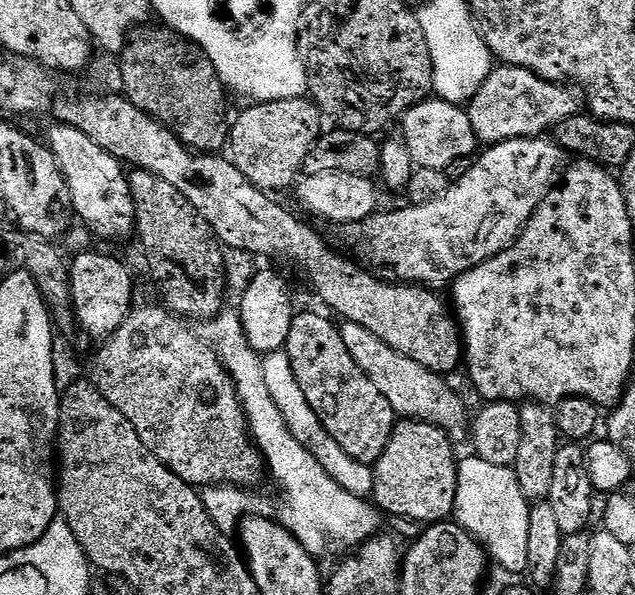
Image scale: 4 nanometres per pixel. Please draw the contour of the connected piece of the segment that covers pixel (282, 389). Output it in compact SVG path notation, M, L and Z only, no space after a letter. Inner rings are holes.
M283 351L264 354L261 366L263 379L267 382L267 392L271 394L271 399L275 399L275 407L279 407L279 415L283 415L283 423L287 423L287 431L291 431L291 435L295 435L295 439L299 439L299 443L307 447L311 455L315 455L323 471L327 471L327 475L331 475L331 479L335 479L335 483L339 483L343 491L351 491L351 495L356 497L368 498L373 492L372 468L351 459L351 455L347 455L347 451L343 451L343 447L339 447L339 443L331 439L319 415L311 411L311 403L307 403L307 395L303 395L295 379L295 371L291 367L291 359L287 354Z

